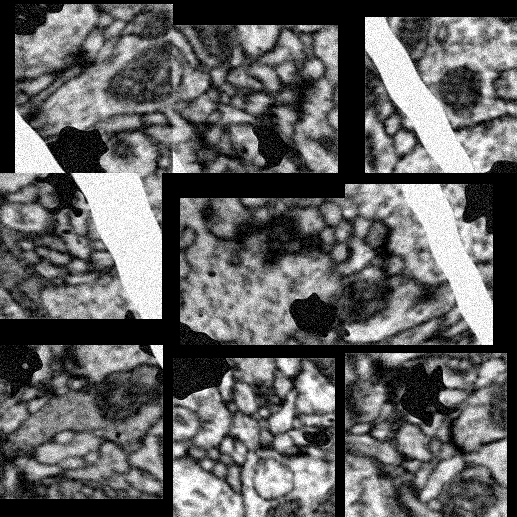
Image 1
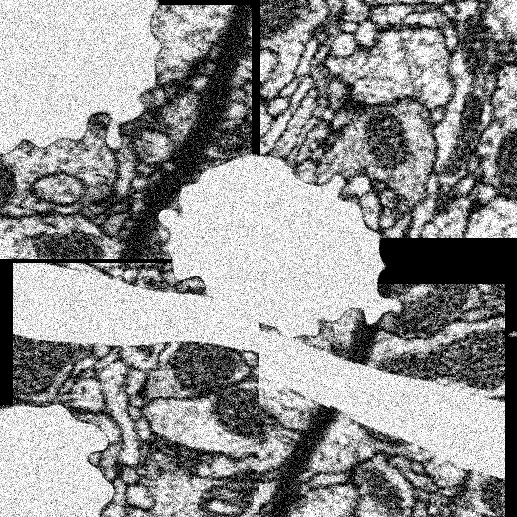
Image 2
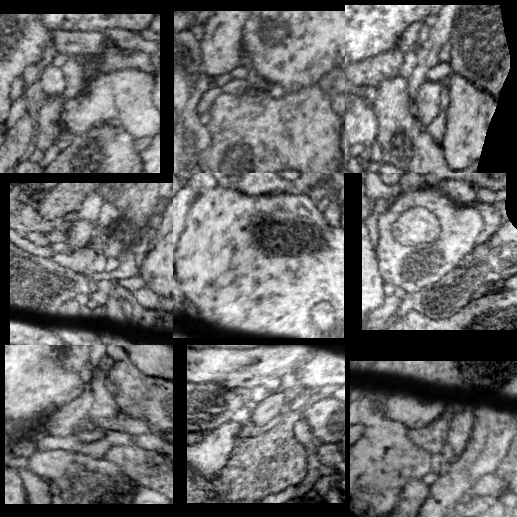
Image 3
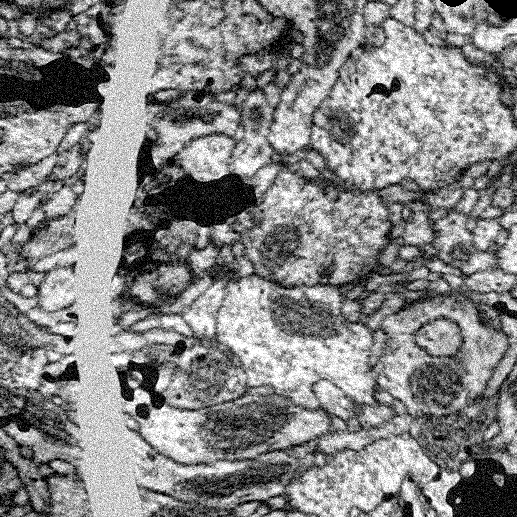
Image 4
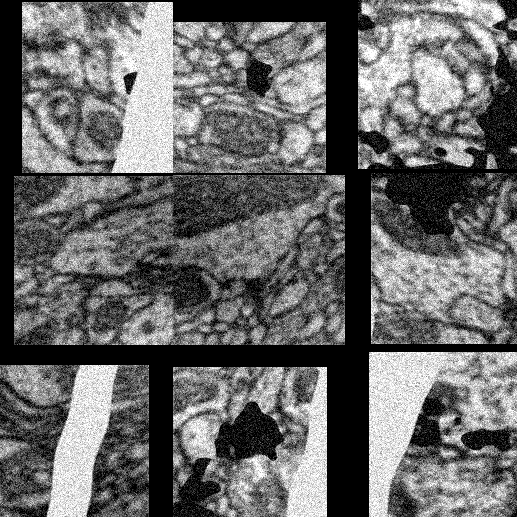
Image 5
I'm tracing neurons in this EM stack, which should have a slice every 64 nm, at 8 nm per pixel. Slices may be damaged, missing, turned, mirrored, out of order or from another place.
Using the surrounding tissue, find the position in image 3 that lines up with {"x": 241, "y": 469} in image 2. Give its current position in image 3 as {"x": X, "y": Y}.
{"x": 219, "y": 370}

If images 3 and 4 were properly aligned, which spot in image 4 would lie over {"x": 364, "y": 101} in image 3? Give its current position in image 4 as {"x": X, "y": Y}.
{"x": 426, "y": 220}

